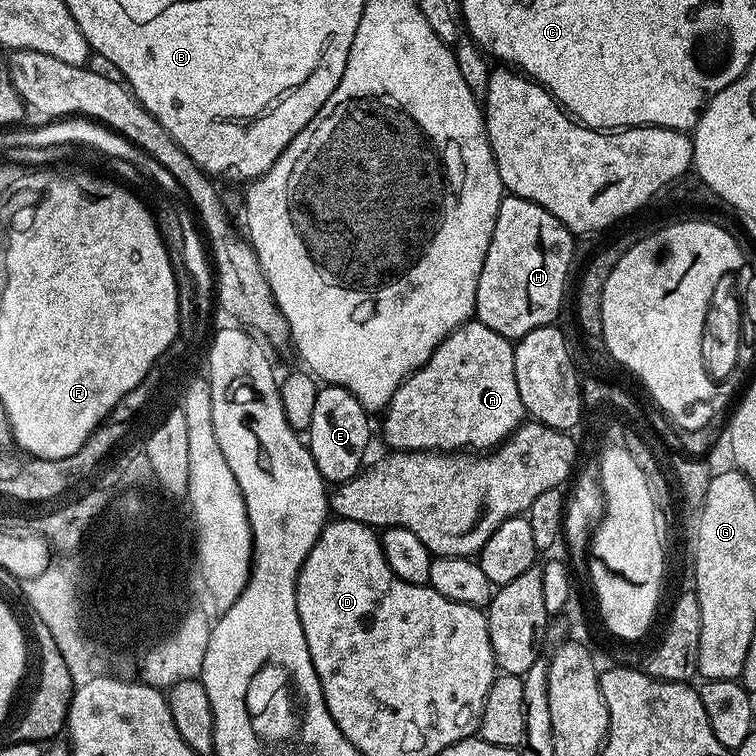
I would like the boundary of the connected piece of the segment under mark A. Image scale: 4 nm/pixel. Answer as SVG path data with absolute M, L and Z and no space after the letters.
M475 318L456 328L433 350L432 356L418 371L407 376L383 409L384 440L389 449L398 452L459 452L461 450L491 450L503 444L525 419L514 358L513 341L490 330Z

